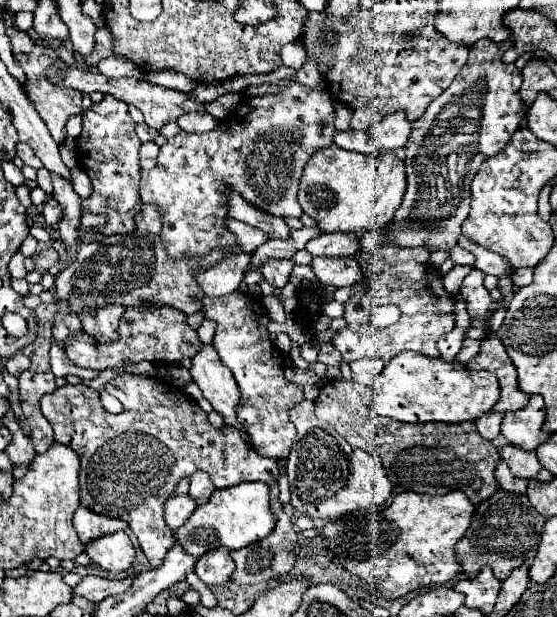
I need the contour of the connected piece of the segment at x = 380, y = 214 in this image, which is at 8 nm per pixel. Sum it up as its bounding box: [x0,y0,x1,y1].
[299,147,407,233]

